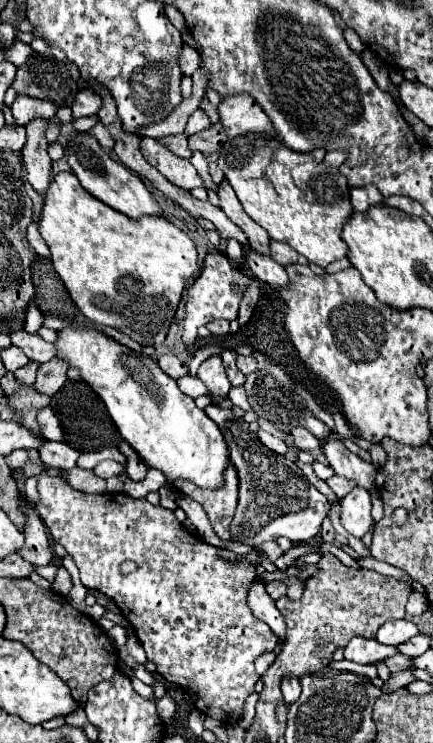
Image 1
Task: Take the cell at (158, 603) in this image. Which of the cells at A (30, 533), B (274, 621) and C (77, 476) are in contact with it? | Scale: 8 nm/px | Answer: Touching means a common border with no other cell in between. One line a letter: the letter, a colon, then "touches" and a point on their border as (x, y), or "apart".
A: touches (43, 522)
B: touches (256, 616)
C: touches (73, 487)

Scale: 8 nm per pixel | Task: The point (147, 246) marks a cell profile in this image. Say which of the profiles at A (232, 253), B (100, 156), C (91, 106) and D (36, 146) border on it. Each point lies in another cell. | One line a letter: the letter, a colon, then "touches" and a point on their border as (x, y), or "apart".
A: apart
B: touches (107, 205)
C: apart
D: touches (48, 186)

